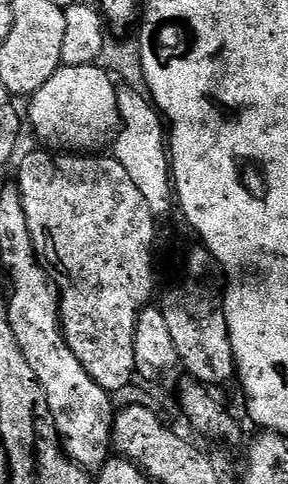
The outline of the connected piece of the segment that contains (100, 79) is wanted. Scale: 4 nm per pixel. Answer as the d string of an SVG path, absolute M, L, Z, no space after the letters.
M96 63L83 66L61 66L29 100L31 128L44 140L46 147L63 154L95 154L114 141L120 126L117 106L117 84Z

